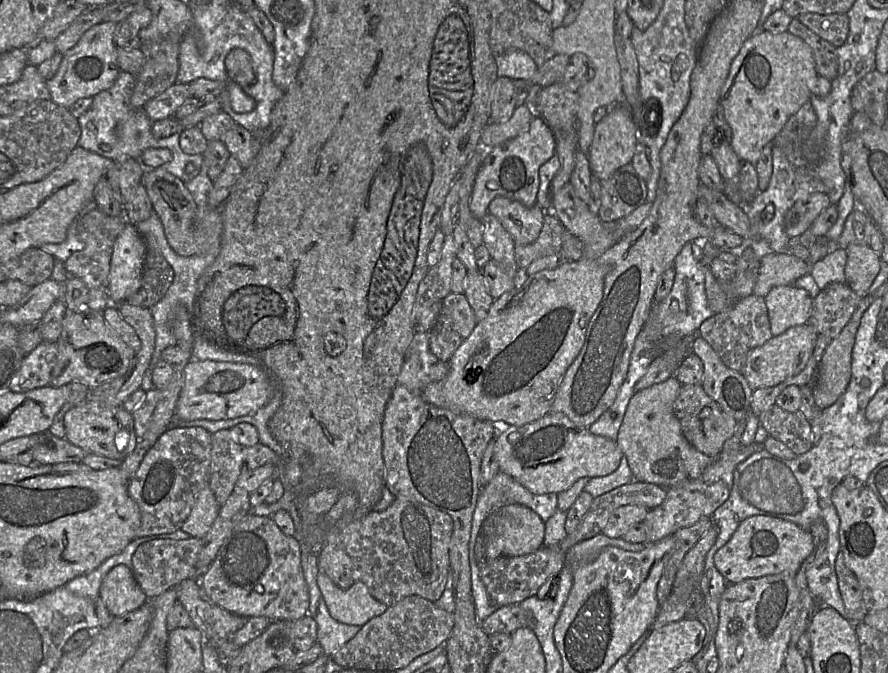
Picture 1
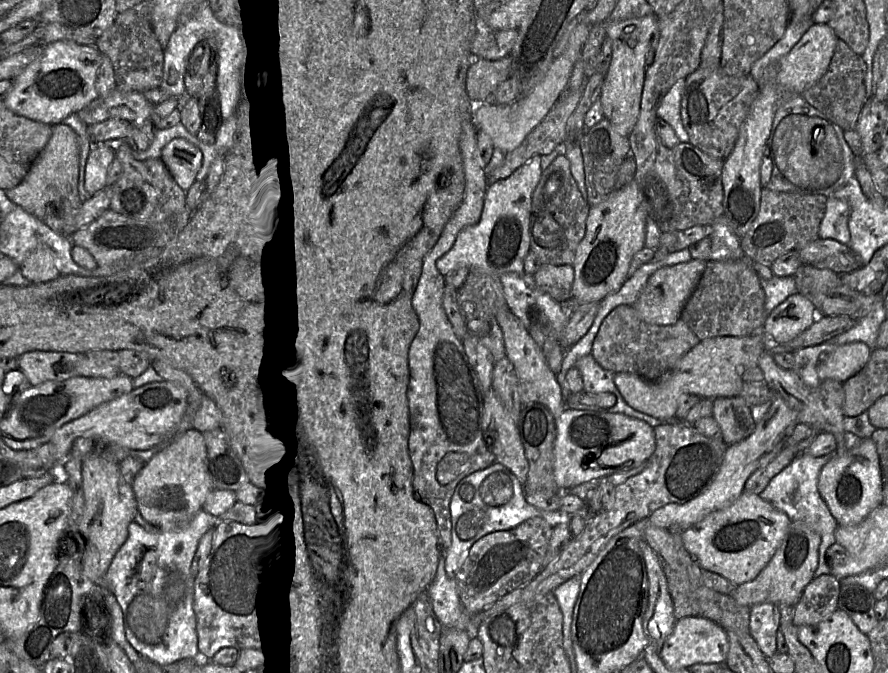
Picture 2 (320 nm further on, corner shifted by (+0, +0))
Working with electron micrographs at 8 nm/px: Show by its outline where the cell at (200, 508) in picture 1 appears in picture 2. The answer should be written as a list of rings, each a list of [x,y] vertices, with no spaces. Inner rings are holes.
[[[188,429],[148,460],[132,481],[137,511],[160,530],[169,531],[187,524],[200,510],[213,490],[207,468],[207,449],[202,433]]]

